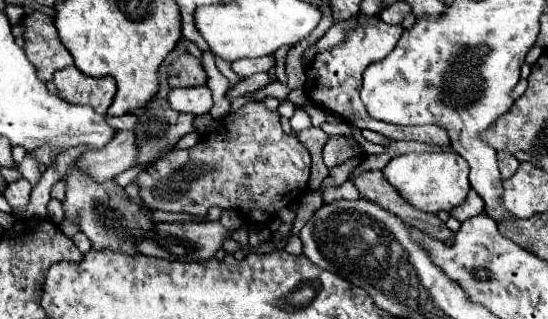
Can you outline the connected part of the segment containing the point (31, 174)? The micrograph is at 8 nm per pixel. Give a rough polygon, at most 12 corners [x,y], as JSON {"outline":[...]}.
{"outline":[[28,151],[20,163],[20,173],[32,185],[40,179],[40,171]]}

